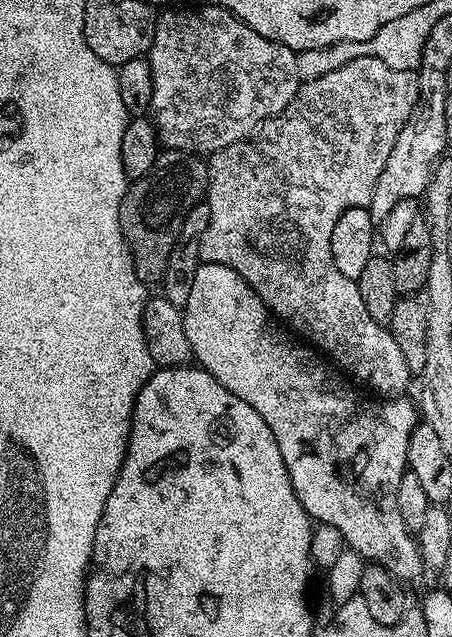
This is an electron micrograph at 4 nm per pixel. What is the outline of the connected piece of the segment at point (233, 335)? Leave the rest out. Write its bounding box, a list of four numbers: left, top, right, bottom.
[183,262,423,582]

